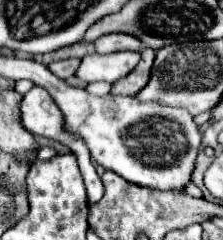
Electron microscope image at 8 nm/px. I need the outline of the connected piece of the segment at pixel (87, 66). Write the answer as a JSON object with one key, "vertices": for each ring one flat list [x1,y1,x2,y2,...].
{"vertices":[[114,52,114,54,90,54,82,58,78,68,78,78,84,82,116,82,130,74,134,66,140,62,138,52]]}

